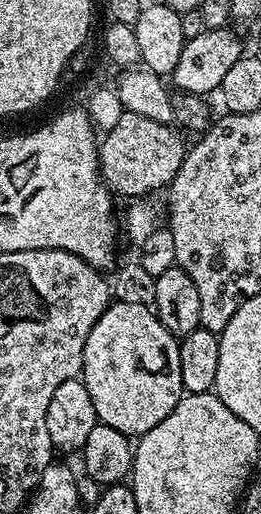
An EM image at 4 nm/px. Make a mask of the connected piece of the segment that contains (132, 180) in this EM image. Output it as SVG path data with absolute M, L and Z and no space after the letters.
M125 110L119 122L99 140L97 161L101 163L105 185L118 197L133 196L129 198L145 198L148 192L168 189L175 174L179 174L179 166L183 166L187 151L184 138L172 123L160 124Z

